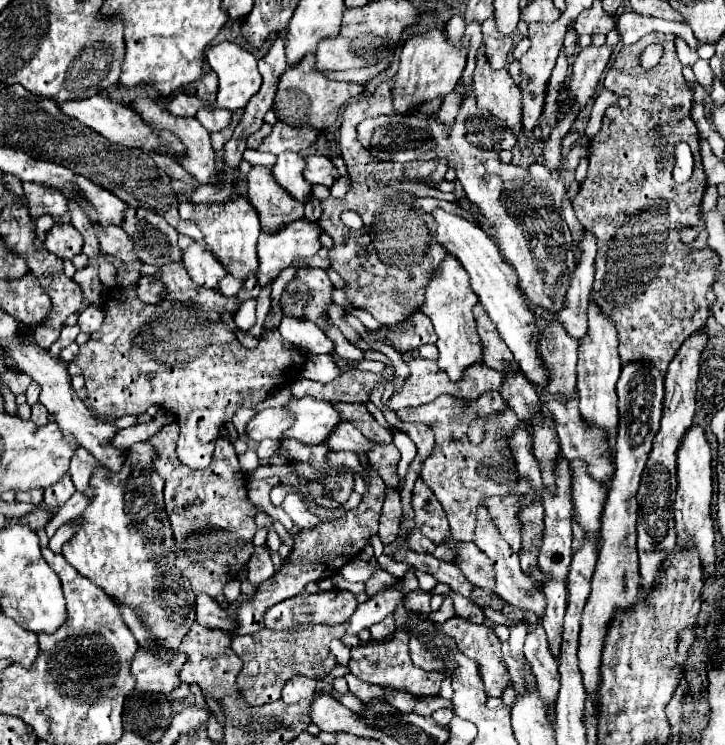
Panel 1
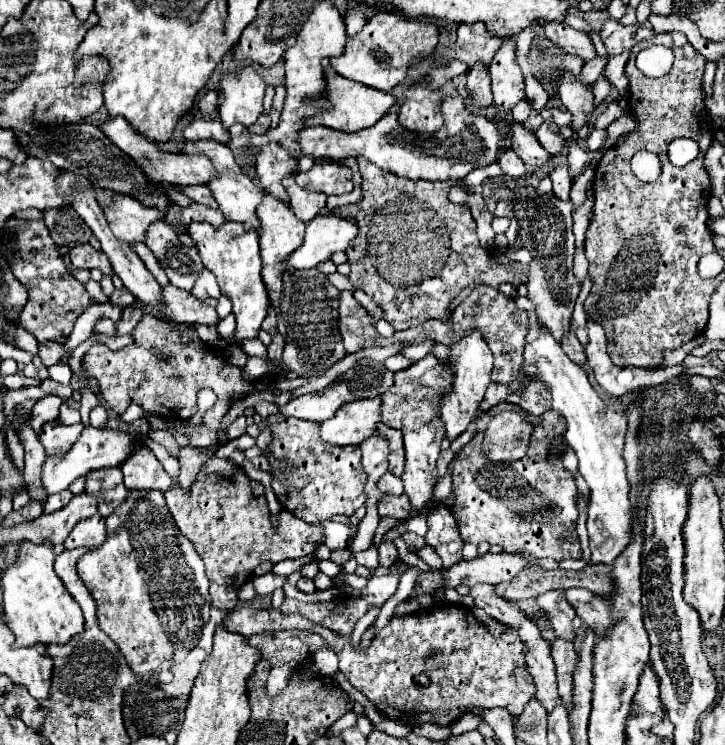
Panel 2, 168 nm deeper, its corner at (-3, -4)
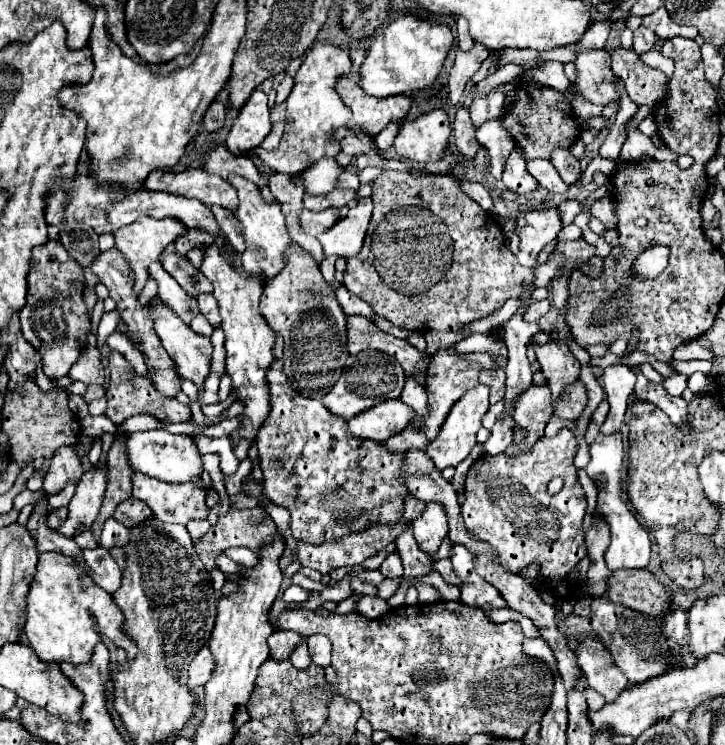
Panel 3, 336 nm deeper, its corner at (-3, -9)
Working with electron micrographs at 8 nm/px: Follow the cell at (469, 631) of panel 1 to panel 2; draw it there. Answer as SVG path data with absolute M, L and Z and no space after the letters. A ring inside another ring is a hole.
M434 603L430 607L418 607L410 615L392 617L366 651L354 647L352 637L340 637L304 617L284 617L276 609L234 609L224 623L228 631L236 631L244 637L278 629L306 629L320 633L326 645L336 651L340 671L348 681L364 693L380 713L410 727L424 723L448 727L474 707L500 707L512 717L518 717L536 693L518 633L508 627L502 635L494 637L486 625L474 617L472 609L456 603ZM434 657L436 665L430 663ZM422 673L428 675L430 685L414 681L414 677Z

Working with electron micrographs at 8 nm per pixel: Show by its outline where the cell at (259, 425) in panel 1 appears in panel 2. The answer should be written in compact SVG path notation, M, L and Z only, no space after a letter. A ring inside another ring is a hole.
M368 361L364 365L358 363L356 367L342 373L338 377L336 385L328 385L322 393L302 395L302 397L290 401L286 407L282 407L280 413L286 417L300 417L300 419L308 419L308 421L324 421L324 419L336 415L336 409L340 409L340 405L344 405L344 403L358 401L358 399L372 399L372 397L378 397L380 393L386 393L392 387L392 381L394 381L394 371L386 369L384 363L378 363L378 361Z

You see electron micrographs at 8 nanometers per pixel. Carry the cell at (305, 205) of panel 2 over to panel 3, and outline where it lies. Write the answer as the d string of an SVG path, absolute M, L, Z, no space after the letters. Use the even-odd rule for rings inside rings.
M326 208L320 212L312 212L312 210L302 210L300 212L300 226L304 228L306 234L310 236L318 236L324 230L328 230L328 226L332 226L332 222L338 220L338 212L336 208Z

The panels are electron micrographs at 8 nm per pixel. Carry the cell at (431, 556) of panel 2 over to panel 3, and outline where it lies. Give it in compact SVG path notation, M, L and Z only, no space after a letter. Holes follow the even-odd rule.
M444 558L444 560L436 560L436 562L434 562L434 570L438 570L438 572L442 574L444 582L448 582L448 584L456 584L456 586L458 586L456 576L452 574L452 564L448 562L448 558Z

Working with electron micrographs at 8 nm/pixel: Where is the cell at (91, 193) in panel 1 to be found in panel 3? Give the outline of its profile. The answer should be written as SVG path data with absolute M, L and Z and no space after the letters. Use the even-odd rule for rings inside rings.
M140 216L136 222L124 226L122 230L114 232L114 240L116 240L116 248L126 256L128 264L134 270L134 294L140 294L146 280L148 280L148 262L156 262L160 258L160 254L164 252L164 248L174 242L182 232L184 232L184 224L176 222L176 218L164 218L164 220L156 220L152 216Z

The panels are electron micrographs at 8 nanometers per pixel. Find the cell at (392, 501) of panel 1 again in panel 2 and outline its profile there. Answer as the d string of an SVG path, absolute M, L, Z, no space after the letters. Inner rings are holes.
M386 541L378 547L378 561L380 561L380 567L392 567L394 561L398 559L398 551L396 551L396 545L392 541Z

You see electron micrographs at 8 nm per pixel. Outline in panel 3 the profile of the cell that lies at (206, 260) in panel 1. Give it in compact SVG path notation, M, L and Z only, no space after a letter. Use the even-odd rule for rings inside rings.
M198 294L196 296L196 302L198 302L202 314L208 314L212 310L218 310L218 302L216 302L216 298L212 294Z

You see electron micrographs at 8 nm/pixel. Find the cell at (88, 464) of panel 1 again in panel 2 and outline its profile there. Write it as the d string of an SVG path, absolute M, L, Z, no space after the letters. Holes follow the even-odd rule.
M104 467L88 473L86 493L98 497L98 513L102 517L112 515L112 511L128 497L128 489L124 487L122 473L118 467Z

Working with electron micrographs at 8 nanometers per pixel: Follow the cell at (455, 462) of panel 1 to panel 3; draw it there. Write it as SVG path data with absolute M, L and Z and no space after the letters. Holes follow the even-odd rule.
M562 428L553 437L543 436L532 447L530 452L522 454L520 458L508 458L506 454L498 456L482 456L478 458L468 474L466 474L466 488L464 488L464 502L462 502L462 518L470 534L474 534L478 540L488 542L500 560L500 564L510 570L518 572L522 566L528 566L532 562L542 566L542 582L544 586L550 586L552 592L556 588L564 586L568 572L584 558L584 536L582 536L582 518L586 514L586 498L584 490L578 482L576 468L572 464L576 454L576 438L572 430ZM560 476L564 480L564 486L558 494L548 494L548 482Z

